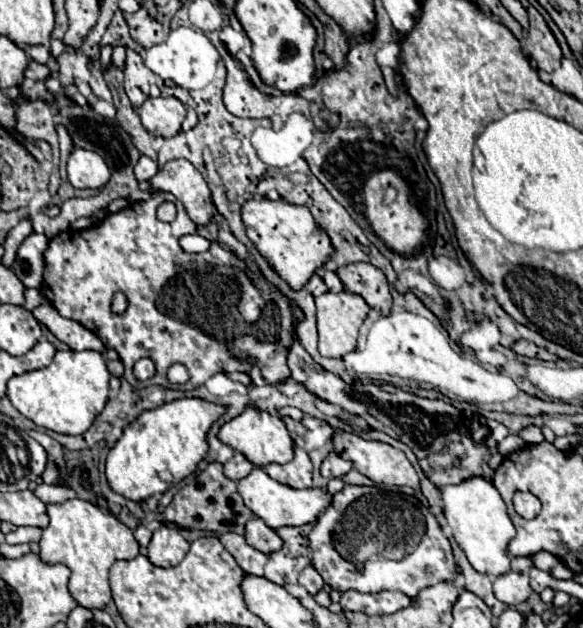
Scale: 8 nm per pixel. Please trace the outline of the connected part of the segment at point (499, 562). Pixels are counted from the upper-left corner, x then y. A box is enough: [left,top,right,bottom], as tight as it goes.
[443,478,515,576]

